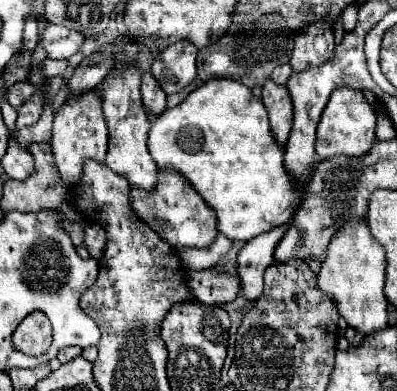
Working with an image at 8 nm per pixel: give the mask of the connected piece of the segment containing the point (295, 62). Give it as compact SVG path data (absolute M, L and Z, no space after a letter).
M313 23L295 35L295 47L289 65L295 73L303 73L325 63L333 55L333 49L333 29L327 23Z

